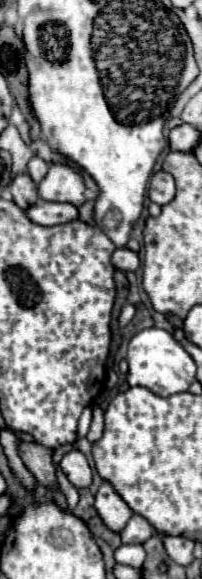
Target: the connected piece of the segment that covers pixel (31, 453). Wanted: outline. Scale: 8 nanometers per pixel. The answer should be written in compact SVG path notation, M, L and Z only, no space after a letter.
M18 443L18 453L24 461L24 465L30 469L30 473L38 479L42 485L56 485L56 467L52 463L52 451L48 447L42 447L38 443Z

